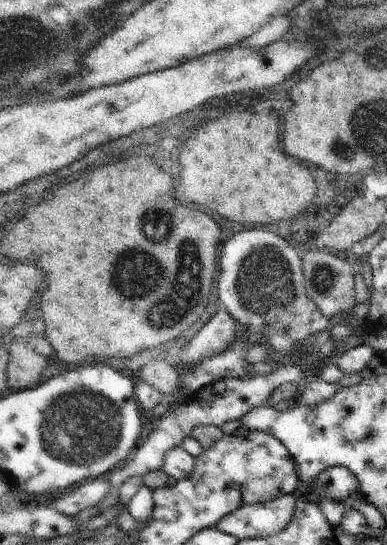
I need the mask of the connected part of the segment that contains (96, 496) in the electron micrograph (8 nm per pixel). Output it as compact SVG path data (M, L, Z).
M103 476L99 480L89 480L85 484L75 486L69 492L61 492L61 496L53 500L53 508L71 516L71 518L75 518L83 510L99 506L103 502L103 498L107 496L109 488L111 488L111 484Z

